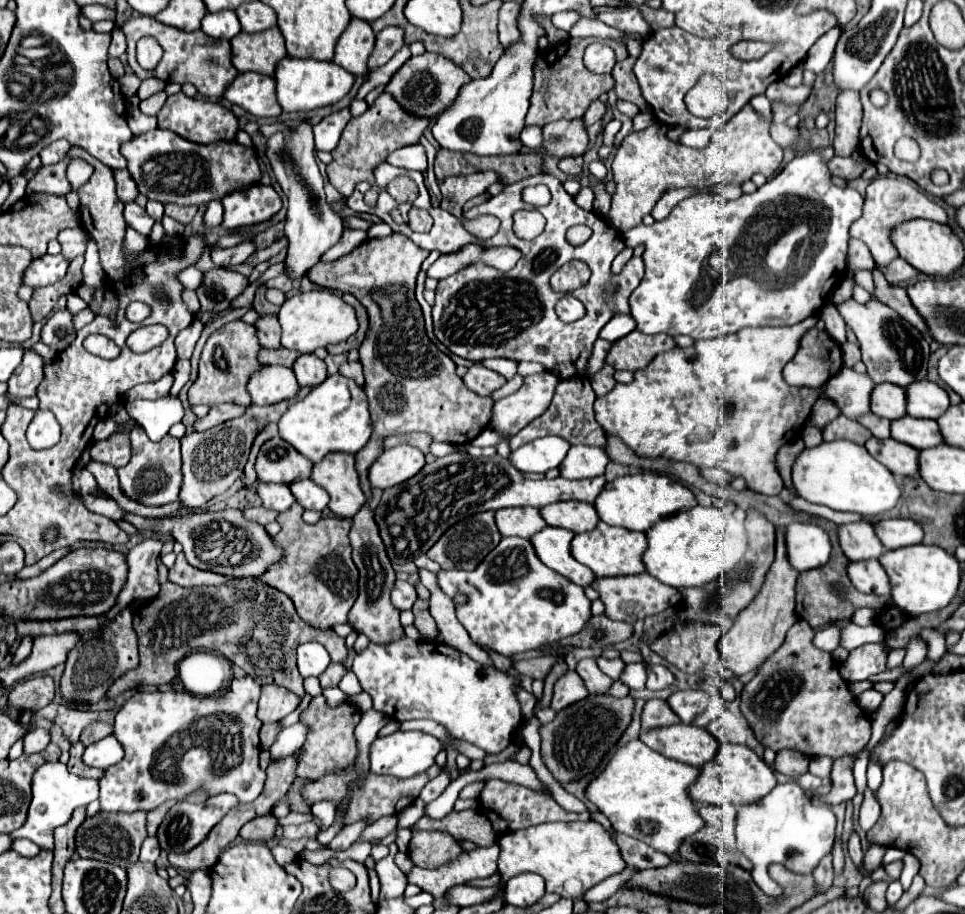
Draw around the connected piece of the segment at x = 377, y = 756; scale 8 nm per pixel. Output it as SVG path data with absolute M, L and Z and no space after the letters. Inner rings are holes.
M394 732L390 736L378 736L370 746L370 772L374 774L390 774L396 778L412 778L420 772L426 772L436 754L442 750L442 744L424 732Z

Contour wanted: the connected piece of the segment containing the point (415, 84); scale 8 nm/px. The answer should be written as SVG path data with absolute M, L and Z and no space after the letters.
M424 52L422 56L412 56L392 76L392 80L386 84L386 92L392 94L394 100L398 100L398 104L412 116L436 120L458 98L462 84L468 84L468 82L470 82L468 74L462 68L458 68L456 64L452 64L448 58L444 58L440 54Z

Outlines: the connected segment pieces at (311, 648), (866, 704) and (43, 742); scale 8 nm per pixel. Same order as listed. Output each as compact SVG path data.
M306 642L298 646L298 670L302 678L320 676L330 664L330 656L326 648L318 642Z
M868 690L868 692L864 692L864 694L858 696L858 704L864 708L866 714L870 714L870 712L874 712L874 710L882 704L882 698L884 698L884 696L882 696L880 692Z
M36 728L34 732L24 736L24 752L26 754L38 754L50 744L50 732L44 728Z

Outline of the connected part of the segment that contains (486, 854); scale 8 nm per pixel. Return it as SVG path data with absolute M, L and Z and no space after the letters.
M488 846L488 848L476 848L468 850L450 864L444 864L442 868L424 870L424 868L412 868L408 874L408 882L420 886L424 892L430 892L434 898L442 898L448 888L456 884L464 884L472 878L488 878L498 870L498 854L500 846Z

